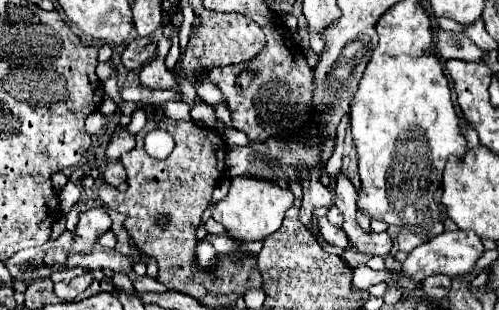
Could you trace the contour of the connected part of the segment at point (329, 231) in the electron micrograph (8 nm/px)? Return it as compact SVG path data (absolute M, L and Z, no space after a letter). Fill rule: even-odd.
M321 216L317 222L319 222L319 230L321 230L323 238L325 238L331 246L337 246L337 248L349 248L349 240L345 238L343 228L333 226L333 224L327 220L327 216Z

